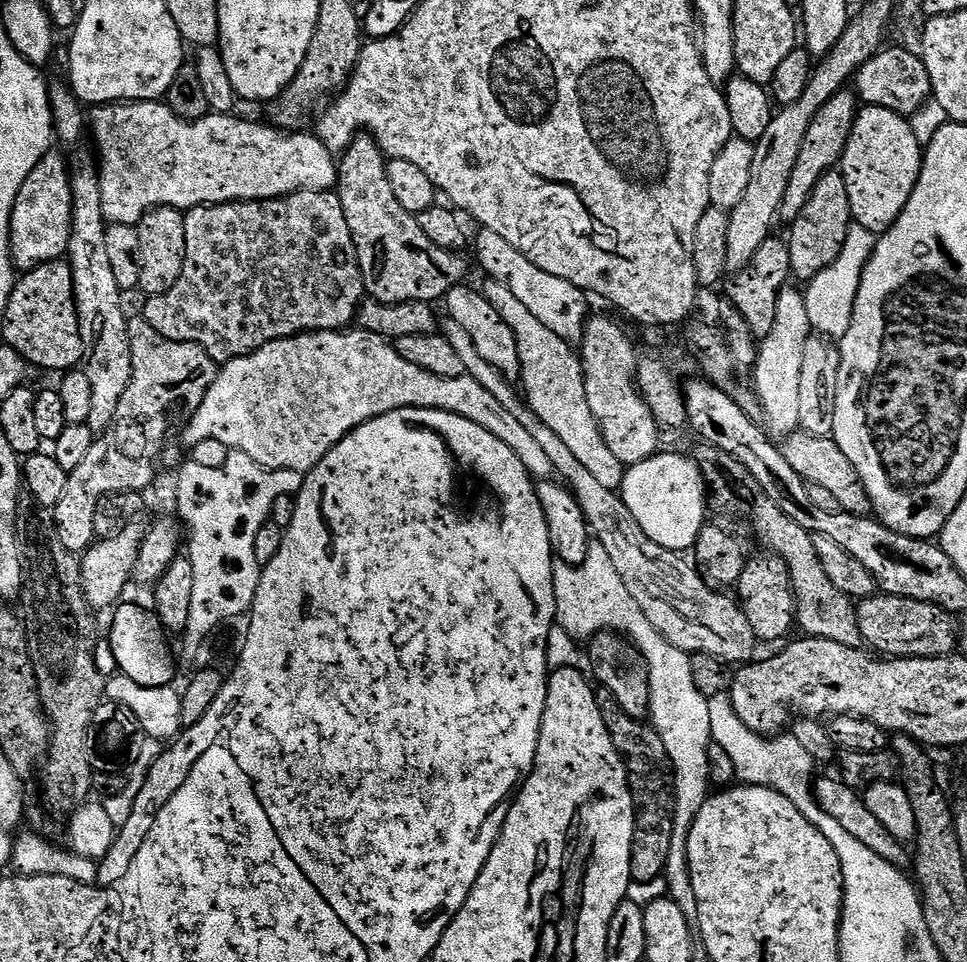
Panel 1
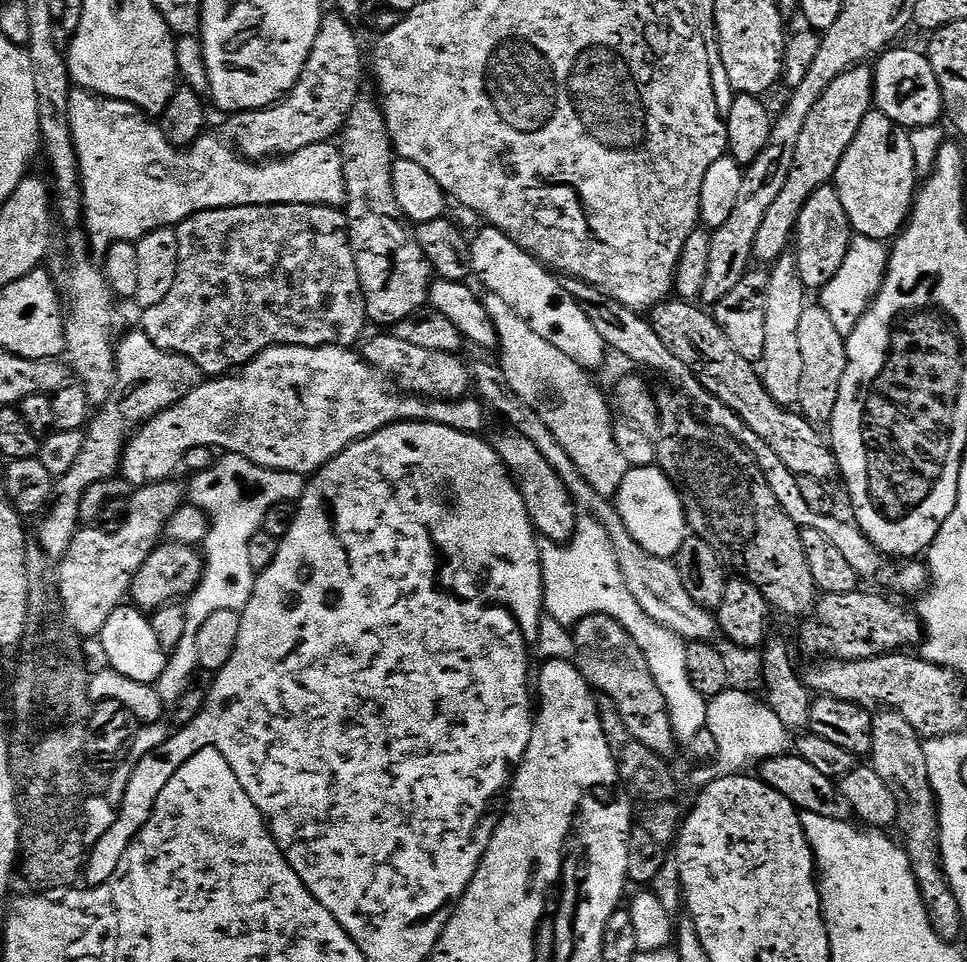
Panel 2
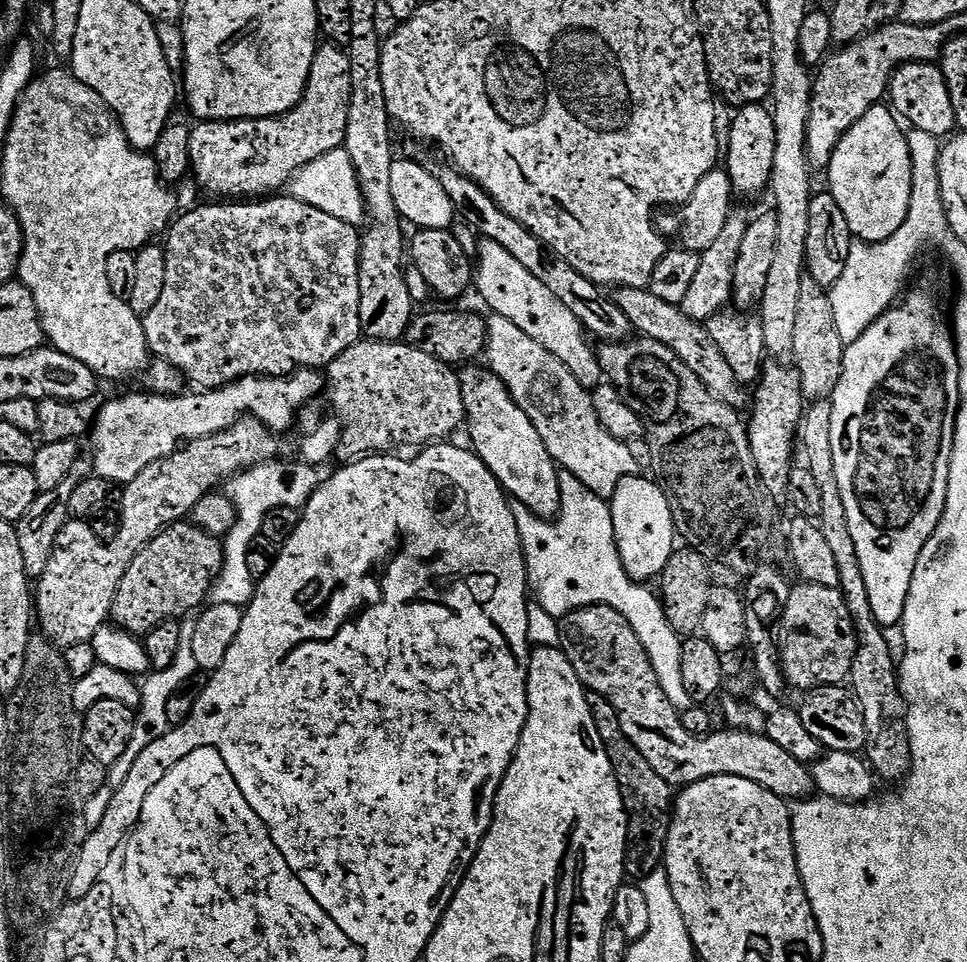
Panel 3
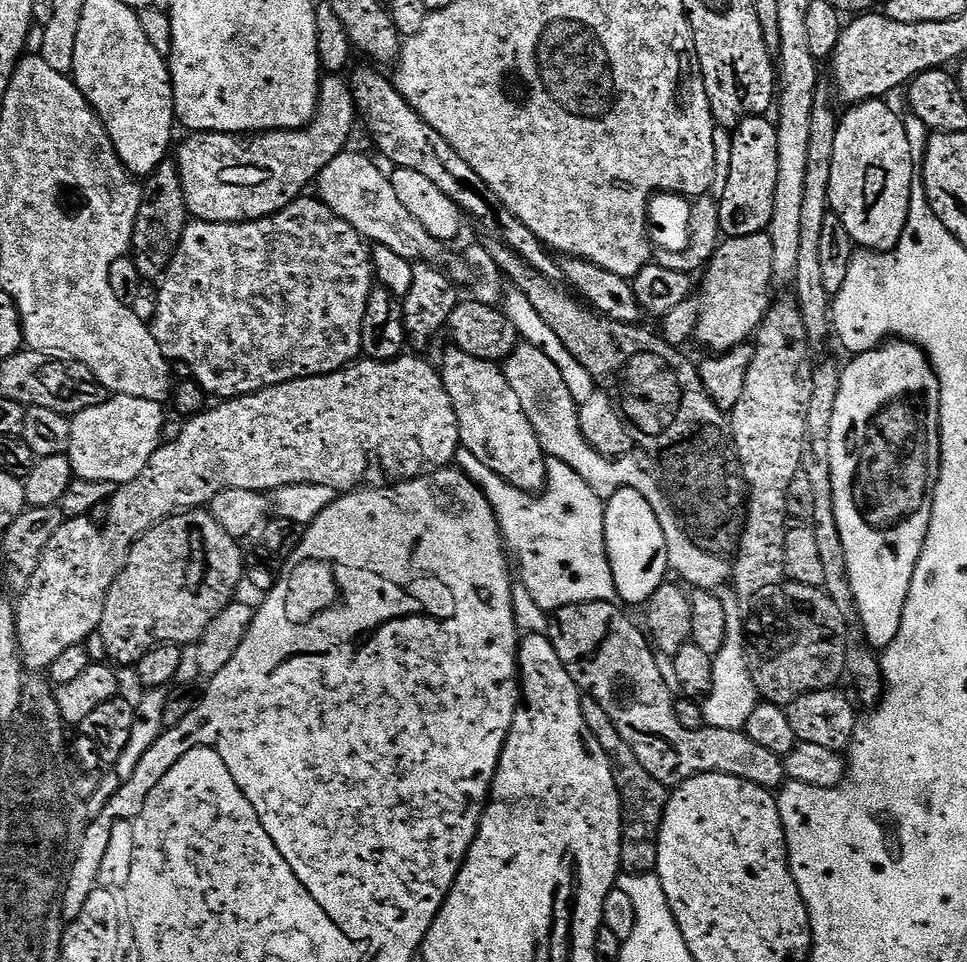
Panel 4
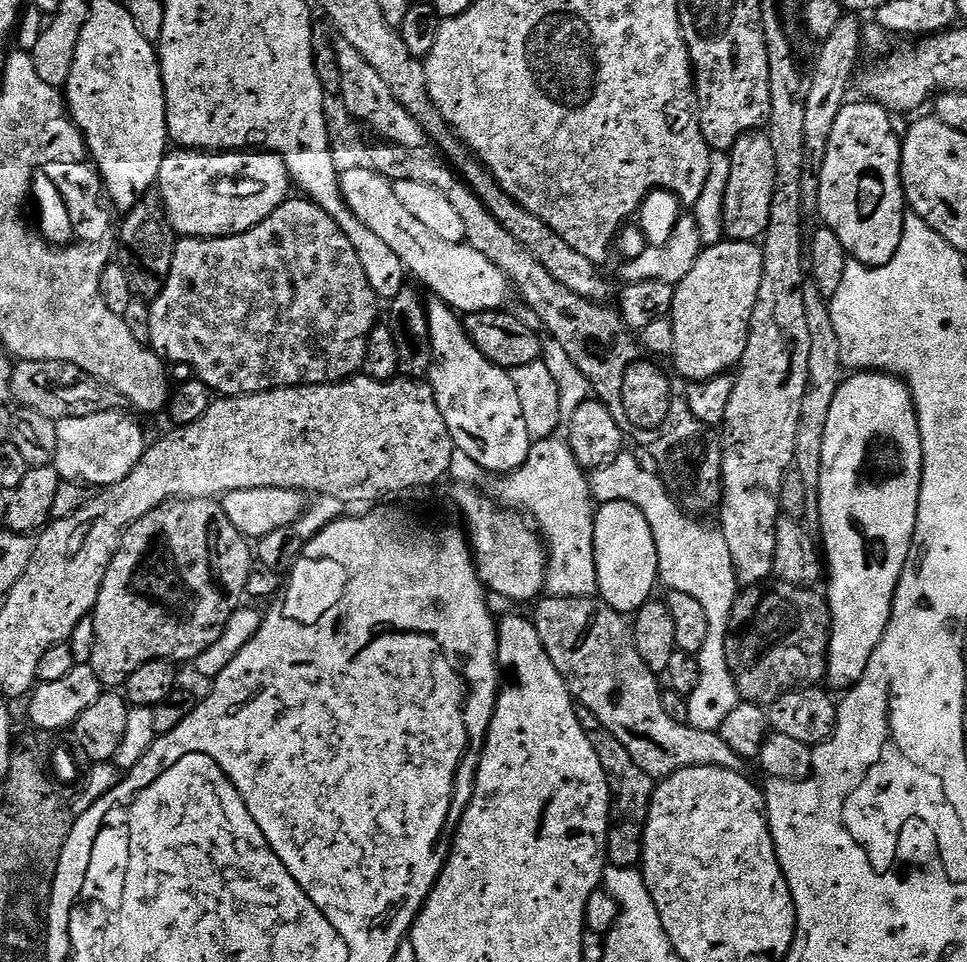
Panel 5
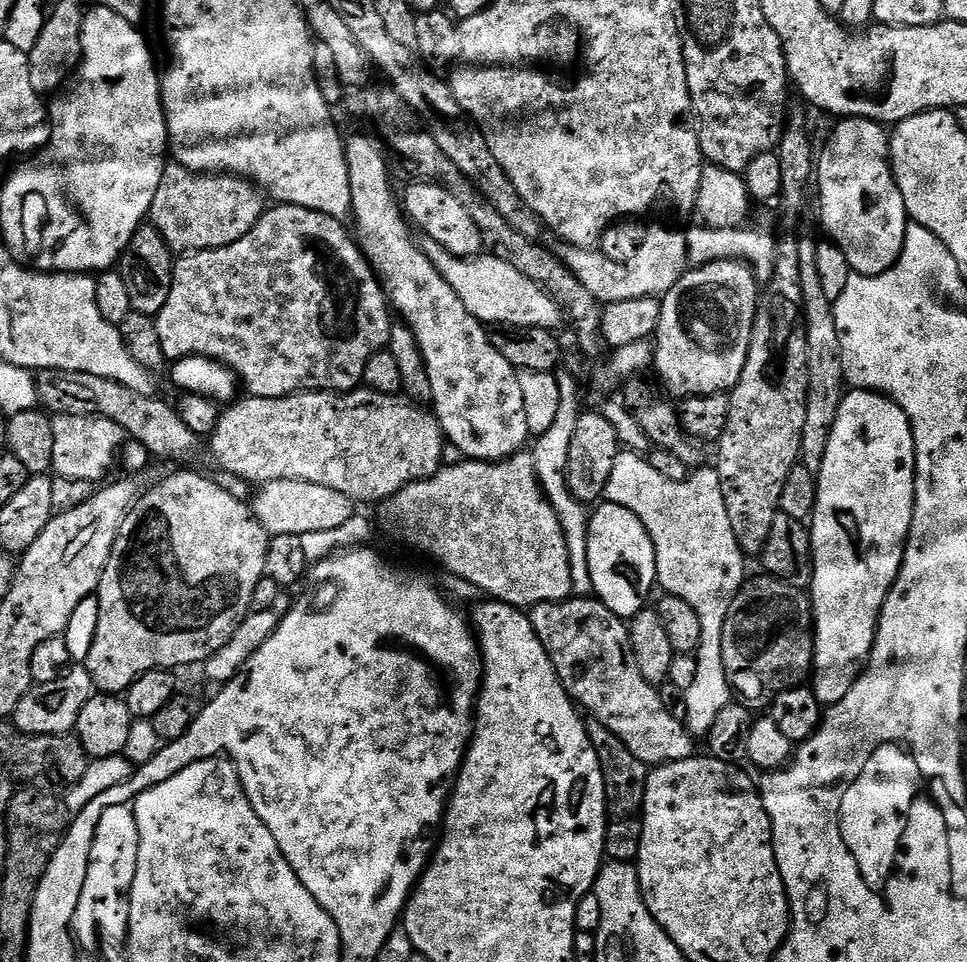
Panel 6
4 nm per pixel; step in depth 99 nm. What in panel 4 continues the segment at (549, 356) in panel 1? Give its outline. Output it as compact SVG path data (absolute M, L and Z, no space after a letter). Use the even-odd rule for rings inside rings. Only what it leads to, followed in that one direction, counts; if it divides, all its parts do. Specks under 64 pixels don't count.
M521 342L521 344L520 344L520 345L518 345L518 347L516 347L516 348L515 348L515 349L514 349L514 350L513 350L513 352L511 352L511 353L510 353L510 354L509 354L509 356L508 356L508 358L507 358L507 360L505 360L505 361L503 361L503 364L502 364L502 367L503 367L503 369L504 369L504 377L505 377L505 378L507 378L507 379L508 379L508 381L509 381L509 382L510 382L510 386L514 386L514 394L518 394L518 402L522 402L522 410L526 410L526 418L530 418L530 426L534 426L534 434L535 434L535 435L536 435L536 437L537 437L537 438L538 438L538 442L539 442L539 443L540 443L540 445L541 445L541 446L542 446L542 450L543 450L543 451L544 451L544 455L545 455L545 457L548 457L548 458L551 458L551 459L554 459L554 460L561 460L561 461L562 461L562 462L566 462L566 466L570 466L570 470L574 470L574 474L578 474L578 475L580 475L580 477L581 477L581 478L583 478L583 480L584 480L584 481L586 481L586 486L590 486L590 490L594 490L594 494L598 494L598 498L599 498L599 499L600 499L600 500L603 500L603 501L605 501L605 502L606 502L606 501L608 501L608 499L610 499L610 497L612 497L612 495L613 495L613 494L615 494L615 493L616 493L616 492L617 492L617 491L618 491L618 490L622 490L622 489L623 489L623 488L633 488L633 489L634 489L634 490L638 490L638 494L642 494L642 498L646 498L646 502L650 502L650 506L651 506L651 507L652 507L652 509L653 509L653 510L654 510L654 514L655 514L655 515L656 515L656 517L657 517L657 518L658 518L658 522L659 522L659 523L660 523L660 525L661 525L661 526L662 526L662 530L663 530L663 531L664 531L664 533L665 533L665 534L666 534L666 550L667 550L667 551L668 551L668 567L669 567L669 569L671 569L671 571L672 571L672 572L673 572L673 573L675 573L675 572L677 572L677 574L678 574L678 575L680 575L680 576L681 576L681 578L680 578L680 577L679 577L679 579L680 579L680 580L681 580L681 581L683 581L683 583L684 583L684 584L685 584L685 585L688 585L688 586L691 586L691 587L692 587L692 588L704 588L704 589L706 589L706 591L707 591L707 592L716 592L716 591L717 591L717 590L720 590L720 587L722 587L722 586L723 586L723 584L724 584L724 583L725 583L725 584L726 584L726 585L727 585L727 584L728 584L728 583L729 583L729 580L730 580L730 564L729 564L729 561L728 561L728 560L727 560L727 559L725 559L725 557L723 557L723 556L715 556L715 555L714 555L714 554L710 554L710 553L709 553L709 552L707 552L707 551L706 551L706 550L702 550L702 549L701 549L701 548L700 548L700 547L699 547L699 546L697 546L697 544L695 544L695 543L694 543L694 542L693 542L693 541L692 541L692 540L691 540L691 539L690 539L690 537L689 537L689 536L687 536L687 535L686 535L686 533L684 533L684 529L683 529L683 528L681 528L681 526L680 526L680 521L679 521L679 520L677 520L677 518L676 518L676 514L675 514L675 512L673 512L673 510L672 510L672 505L671 505L671 504L669 504L669 503L668 503L668 501L667 501L667 499L666 499L666 497L665 497L665 495L664 495L664 493L663 493L663 491L662 491L662 485L661 485L661 483L660 483L660 481L659 481L659 479L657 479L657 477L656 477L656 476L655 476L655 475L653 475L653 473L651 473L651 472L647 472L647 471L646 471L646 470L642 470L642 469L641 469L641 467L639 467L639 466L638 466L638 465L637 465L637 463L635 463L635 462L634 462L634 461L632 461L632 458L631 458L631 455L627 455L627 456L621 456L621 457L619 457L619 458L609 458L609 457L606 457L606 456L603 456L603 455L602 455L602 454L598 454L598 450L594 450L594 446L590 446L590 442L586 442L586 438L585 438L585 437L584 437L584 435L583 435L583 434L582 434L582 430L581 430L581 429L580 429L580 427L579 427L579 426L578 426L578 418L577 418L577 417L576 417L576 410L577 410L577 405L576 405L576 404L575 404L575 403L572 403L572 402L568 402L568 401L571 401L571 400L572 400L572 395L571 395L571 394L570 394L570 390L569 390L569 389L568 389L568 387L567 387L567 386L566 386L566 381L565 381L565 379L563 379L563 378L562 378L562 373L560 373L560 372L559 372L559 371L558 371L558 366L554 366L554 362L550 362L550 358L546 358L546 354L542 354L542 350L538 350L538 349L537 349L537 348L535 348L535 347L534 347L534 346L530 346L530 345L529 345L529 344L526 344L526 343L523 343L523 342ZM556 400L565 400L565 401L566 401L566 402L568 402L568 405L566 405L566 406L565 406L565 408L560 408L560 409L556 409Z

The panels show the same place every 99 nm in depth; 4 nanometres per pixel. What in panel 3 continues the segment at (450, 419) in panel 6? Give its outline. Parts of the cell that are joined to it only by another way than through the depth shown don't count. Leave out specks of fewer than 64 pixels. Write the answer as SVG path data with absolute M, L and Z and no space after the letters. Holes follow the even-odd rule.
M464 366L458 375L462 386L462 402L470 447L498 478L498 482L515 503L525 504L538 518L555 520L560 514L560 472L546 450L534 422L526 418L526 410L514 402L510 390L487 366Z

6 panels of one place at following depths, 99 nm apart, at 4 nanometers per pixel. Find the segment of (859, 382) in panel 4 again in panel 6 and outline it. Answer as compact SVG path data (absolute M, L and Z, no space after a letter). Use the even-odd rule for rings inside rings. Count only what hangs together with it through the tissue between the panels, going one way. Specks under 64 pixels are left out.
M852 390L841 399L840 409L830 434L830 442L826 446L826 454L822 458L822 466L816 482L816 508L812 512L810 521L810 535L812 537L812 582L810 595L812 598L812 622L814 625L814 658L812 659L812 675L810 687L818 698L821 706L831 706L842 702L846 694L854 686L854 682L864 671L868 658L872 654L872 647L876 644L876 628L880 624L880 611L888 597L888 591L904 561L904 548L908 544L910 526L914 518L914 502L916 501L916 451L914 450L914 434L902 406L898 406L889 396L881 396L879 392L861 392Z

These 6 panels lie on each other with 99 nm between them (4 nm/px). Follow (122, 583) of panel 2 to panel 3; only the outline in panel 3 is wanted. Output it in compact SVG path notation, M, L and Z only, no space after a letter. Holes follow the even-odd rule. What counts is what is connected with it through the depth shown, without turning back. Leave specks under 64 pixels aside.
M245 418L218 434L187 441L174 454L146 466L146 470L142 470L138 478L123 485L124 505L120 508L120 529L109 544L103 544L96 537L91 523L83 519L69 519L68 523L62 526L62 534L58 534L58 542L54 542L54 554L50 554L46 570L34 584L34 616L38 621L39 631L57 646L89 643L95 632L109 623L118 586L136 555L165 528L191 517L194 506L198 506L198 502L206 494L227 485L233 476L240 475L246 468L275 461L276 451L280 448L276 440L279 439L261 420Z

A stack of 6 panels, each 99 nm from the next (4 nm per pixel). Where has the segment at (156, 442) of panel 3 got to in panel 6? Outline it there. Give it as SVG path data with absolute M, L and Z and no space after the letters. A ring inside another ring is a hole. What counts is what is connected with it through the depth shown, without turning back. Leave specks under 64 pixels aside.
M52 416L54 426L54 458L52 472L62 479L82 479L100 482L100 479L116 464L116 455L121 455L126 444L126 433L118 422L110 422L101 416Z

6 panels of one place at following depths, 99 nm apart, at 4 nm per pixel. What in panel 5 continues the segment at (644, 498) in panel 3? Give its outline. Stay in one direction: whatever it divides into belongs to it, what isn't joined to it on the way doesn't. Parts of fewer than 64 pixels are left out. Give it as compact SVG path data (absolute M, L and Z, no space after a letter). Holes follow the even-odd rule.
M615 500L597 507L594 554L600 583L598 592L611 608L625 614L635 614L653 599L652 591L656 584L658 588L660 558L650 522L638 506Z

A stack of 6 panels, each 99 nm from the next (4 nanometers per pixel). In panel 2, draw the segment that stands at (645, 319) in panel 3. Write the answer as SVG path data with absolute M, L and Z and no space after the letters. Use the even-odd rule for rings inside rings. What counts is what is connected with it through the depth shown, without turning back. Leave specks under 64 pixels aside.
M669 298L651 309L650 319L658 338L662 338L662 342L666 342L666 346L670 346L672 353L682 363L690 366L690 370L696 375L698 382L710 395L717 396L723 404L730 406L730 410L734 410L734 414L738 414L738 418L742 418L742 422L746 422L746 426L750 426L750 430L754 430L754 434L758 434L758 438L762 438L762 442L766 442L770 446L770 450L774 450L774 454L778 454L778 458L782 458L782 462L795 476L809 476L825 482L837 479L836 455L826 443L825 437L823 440L816 433L819 432L817 425L804 419L799 411L789 410L785 405L774 402L774 398L770 398L770 394L766 390L757 365L742 358L742 354L738 354L738 350L734 350L734 346L730 346L730 338L726 338L722 326L718 326L716 317L711 311L705 310L703 307L700 307L701 309L696 307L700 306L687 300Z

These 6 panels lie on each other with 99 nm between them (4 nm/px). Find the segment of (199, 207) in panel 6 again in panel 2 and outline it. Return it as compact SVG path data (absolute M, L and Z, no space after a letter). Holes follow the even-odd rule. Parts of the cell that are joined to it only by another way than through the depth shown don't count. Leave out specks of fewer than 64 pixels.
M338 11L330 12L321 19L310 58L306 58L300 81L288 95L258 112L237 112L225 119L228 121L224 124L223 135L244 159L263 162L269 158L293 156L298 150L306 150L306 146L327 144L341 135L350 110L362 92L360 75L364 72L364 64L366 68L366 56L364 60L360 53L357 29Z

